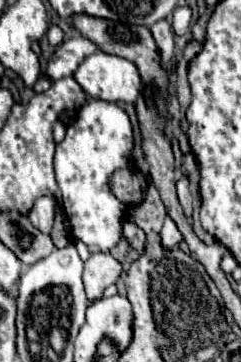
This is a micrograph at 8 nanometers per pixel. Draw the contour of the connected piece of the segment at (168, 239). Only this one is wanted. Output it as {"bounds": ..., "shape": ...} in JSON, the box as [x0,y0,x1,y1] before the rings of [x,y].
{"bounds":[161,218,183,248],"shape":[[[167,218],[167,220],[165,220],[165,224],[163,224],[161,240],[163,240],[163,246],[165,246],[165,248],[175,248],[175,246],[183,240],[181,232],[177,230],[177,226],[175,226],[175,222],[173,222],[171,218]]]}

